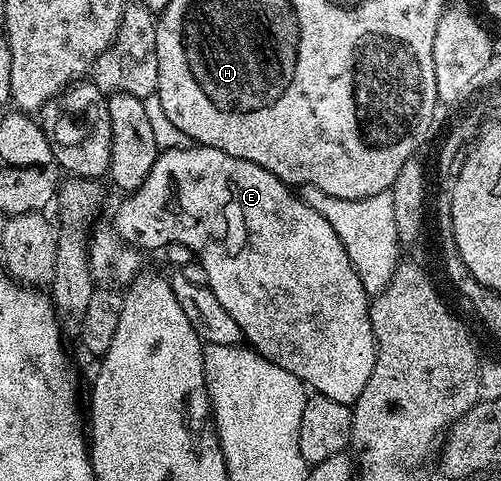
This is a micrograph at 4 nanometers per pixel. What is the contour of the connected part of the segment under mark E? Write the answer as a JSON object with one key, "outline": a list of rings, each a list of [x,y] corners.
{"outline":[[[187,144],[176,148],[175,150],[163,150],[159,153],[156,164],[152,164],[152,172],[144,176],[144,180],[137,188],[129,191],[126,198],[118,206],[118,215],[112,221],[112,229],[122,237],[130,246],[137,248],[139,251],[146,250],[161,251],[169,242],[176,244],[188,244],[192,252],[196,255],[197,265],[202,265],[202,270],[206,273],[204,277],[205,285],[209,286],[211,292],[224,304],[228,311],[228,316],[236,320],[242,329],[242,337],[253,349],[262,354],[272,364],[292,372],[315,394],[328,396],[328,400],[336,400],[352,404],[364,392],[364,387],[372,376],[374,367],[374,333],[370,323],[370,303],[371,299],[360,276],[354,270],[353,263],[350,262],[348,252],[345,251],[344,244],[336,232],[332,230],[331,224],[320,216],[313,208],[308,208],[298,199],[297,193],[285,182],[280,181],[268,168],[260,168],[260,164],[252,164],[252,160],[240,160],[236,156],[228,156],[228,152],[220,152],[220,148],[208,148],[197,144]]]}

